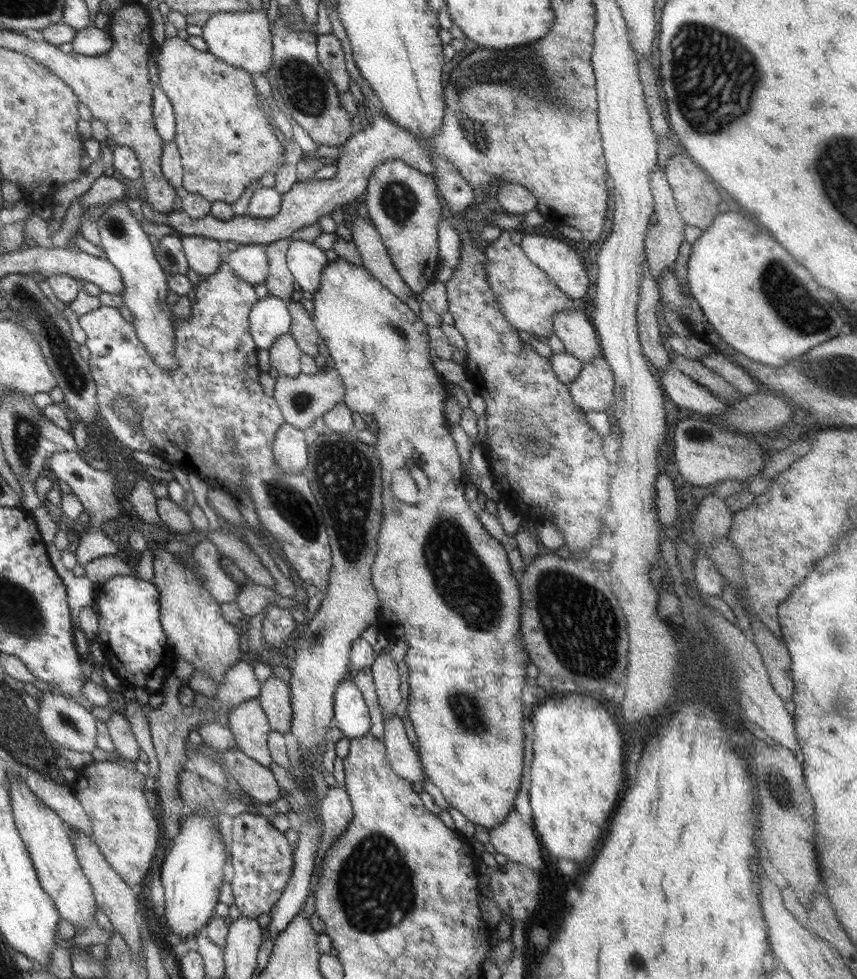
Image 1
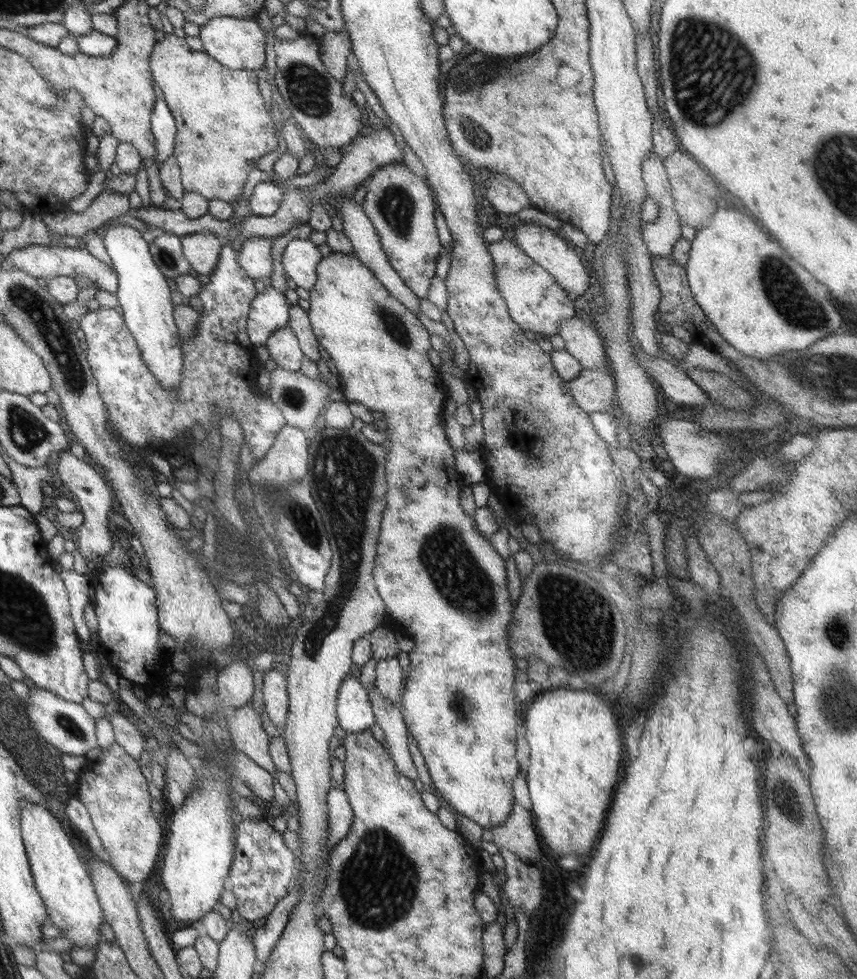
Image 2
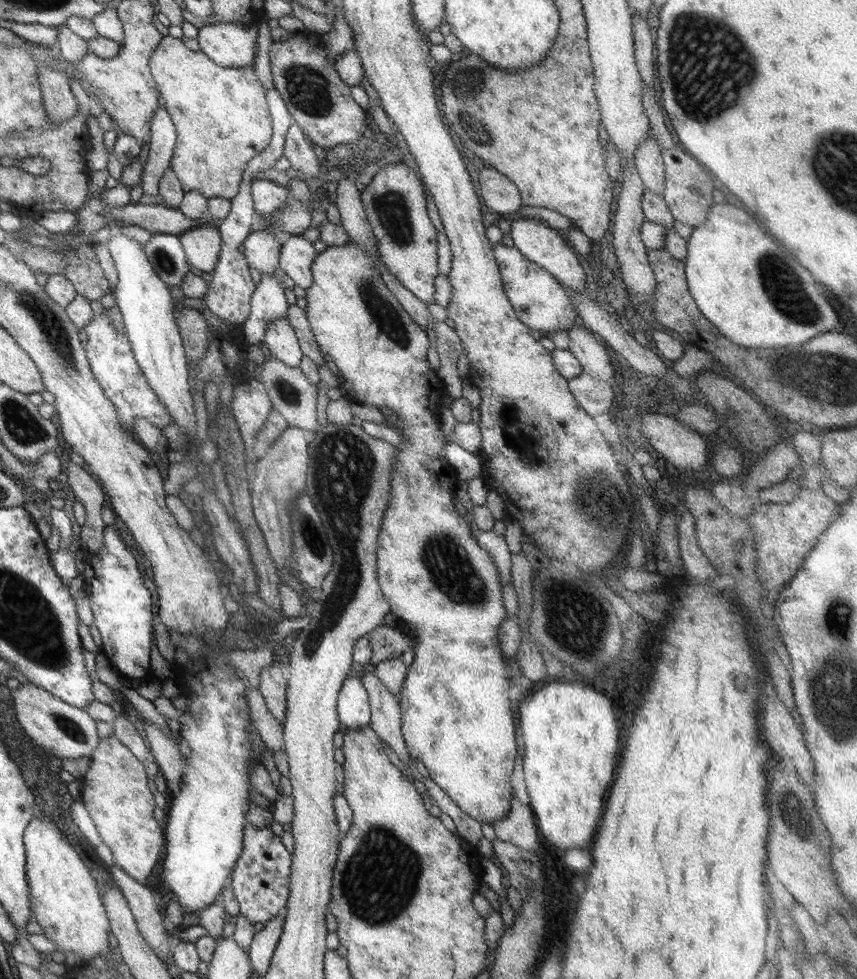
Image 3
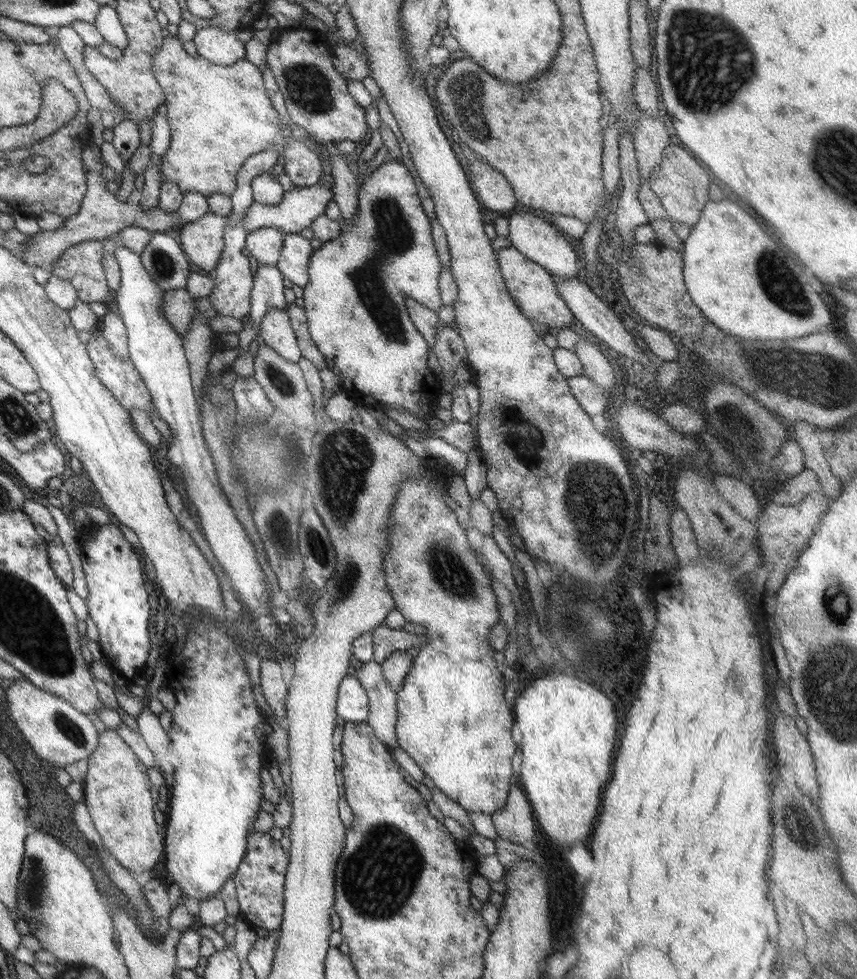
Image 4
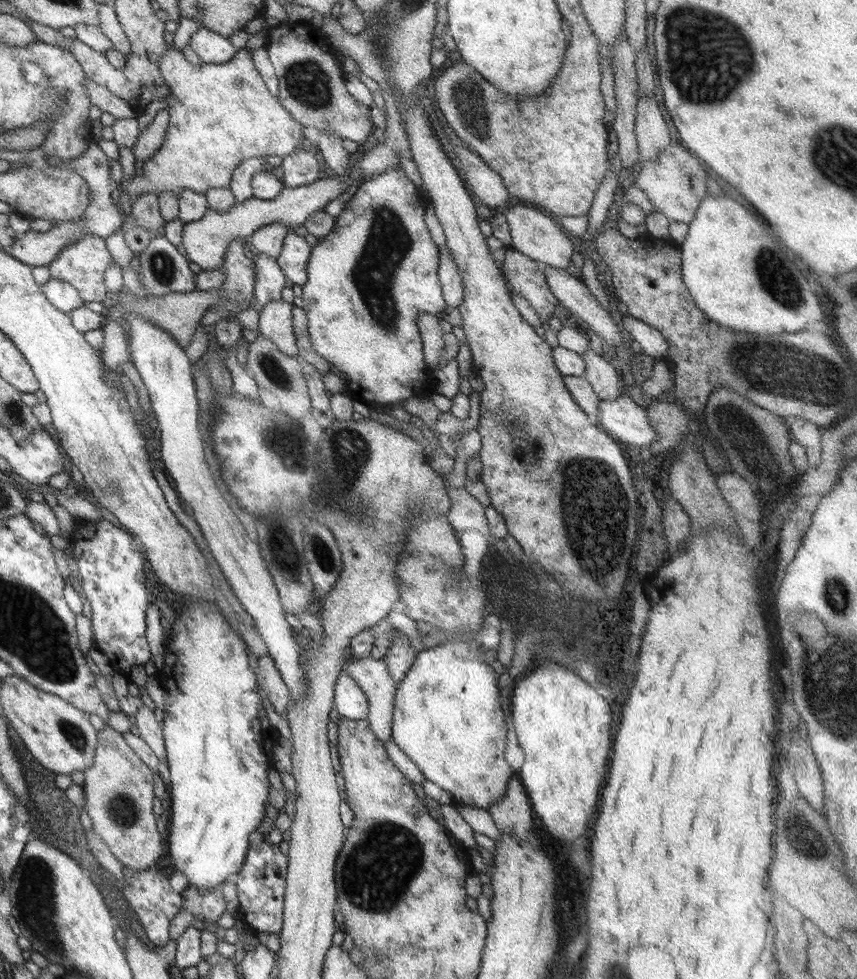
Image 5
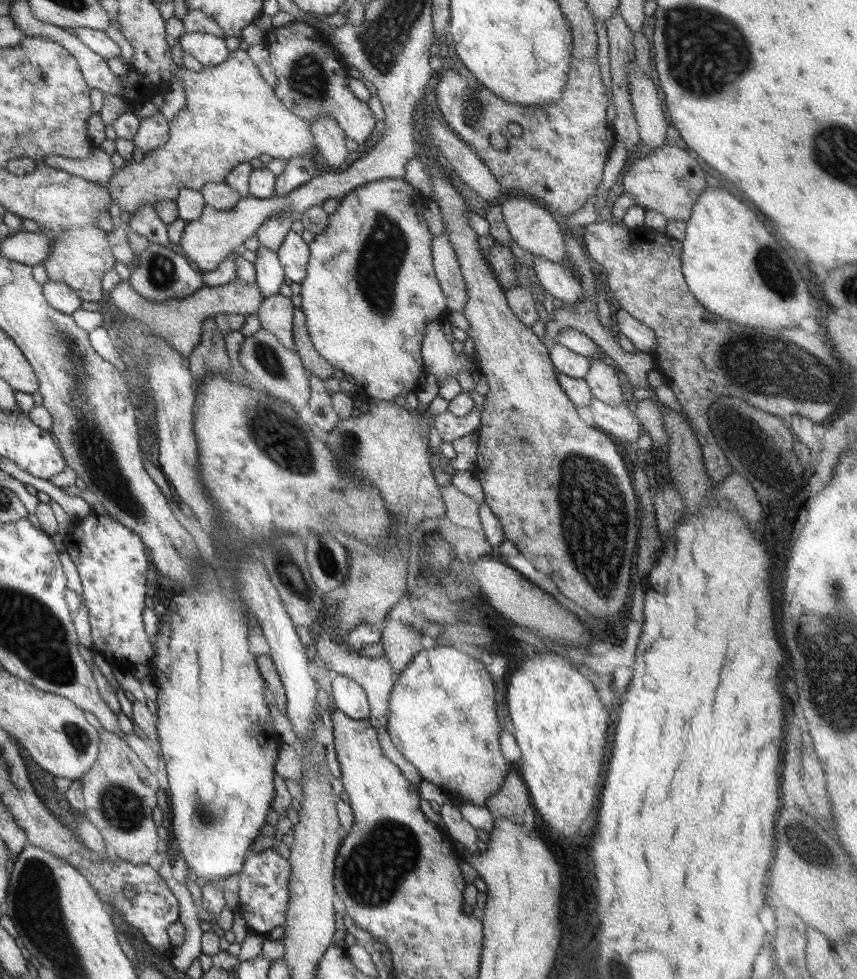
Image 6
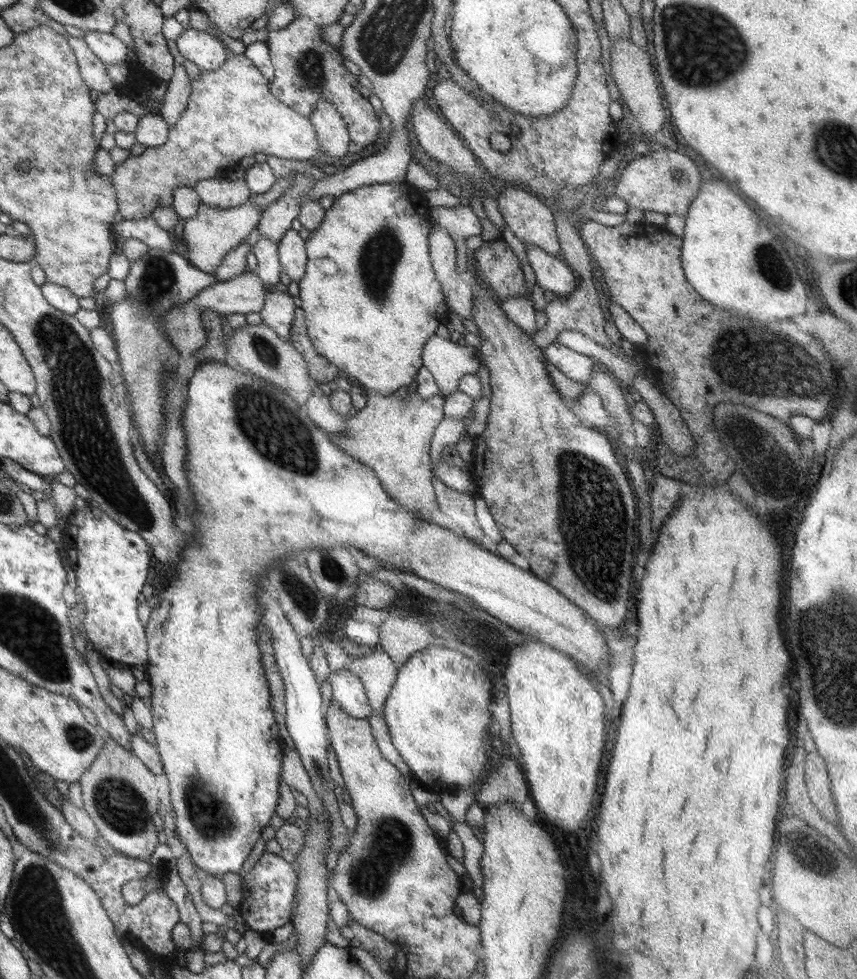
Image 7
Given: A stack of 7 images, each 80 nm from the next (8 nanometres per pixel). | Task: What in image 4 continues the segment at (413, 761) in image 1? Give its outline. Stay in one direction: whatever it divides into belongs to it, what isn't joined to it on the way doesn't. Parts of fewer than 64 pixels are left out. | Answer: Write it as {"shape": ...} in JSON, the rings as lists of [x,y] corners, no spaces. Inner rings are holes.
{"shape":[[[369,659],[355,669],[355,676],[368,699],[366,724],[385,747],[399,747],[395,735],[396,693],[385,680],[381,665]]]}

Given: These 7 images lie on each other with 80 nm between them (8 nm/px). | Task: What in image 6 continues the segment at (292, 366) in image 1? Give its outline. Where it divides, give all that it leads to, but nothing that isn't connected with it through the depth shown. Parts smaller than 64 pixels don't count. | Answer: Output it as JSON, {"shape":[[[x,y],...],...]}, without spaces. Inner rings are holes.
{"shape":[[[275,294],[264,298],[255,312],[260,328],[273,334],[287,350],[295,350],[292,341],[293,309],[289,298]]]}

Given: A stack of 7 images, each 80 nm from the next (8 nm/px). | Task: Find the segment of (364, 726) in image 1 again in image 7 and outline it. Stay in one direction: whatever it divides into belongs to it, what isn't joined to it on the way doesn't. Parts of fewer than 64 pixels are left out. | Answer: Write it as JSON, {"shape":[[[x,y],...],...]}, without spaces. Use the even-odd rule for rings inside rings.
{"shape":[[[347,669],[336,670],[329,676],[331,696],[339,708],[353,718],[367,718],[372,713],[361,681]]]}

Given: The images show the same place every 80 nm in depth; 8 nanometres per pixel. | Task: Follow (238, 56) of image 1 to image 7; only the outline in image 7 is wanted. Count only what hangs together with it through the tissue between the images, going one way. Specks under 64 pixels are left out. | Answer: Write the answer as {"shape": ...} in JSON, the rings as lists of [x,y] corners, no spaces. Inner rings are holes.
{"shape":[[[183,29],[175,39],[181,56],[195,64],[200,71],[217,70],[225,62],[225,48],[206,31]]]}

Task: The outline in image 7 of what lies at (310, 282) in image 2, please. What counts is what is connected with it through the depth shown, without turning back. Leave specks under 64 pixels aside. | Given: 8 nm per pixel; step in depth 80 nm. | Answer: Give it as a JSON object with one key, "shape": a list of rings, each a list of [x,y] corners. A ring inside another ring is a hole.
{"shape":[[[287,230],[276,244],[280,268],[291,281],[299,283],[303,278],[304,266],[307,262],[305,242],[295,230]]]}

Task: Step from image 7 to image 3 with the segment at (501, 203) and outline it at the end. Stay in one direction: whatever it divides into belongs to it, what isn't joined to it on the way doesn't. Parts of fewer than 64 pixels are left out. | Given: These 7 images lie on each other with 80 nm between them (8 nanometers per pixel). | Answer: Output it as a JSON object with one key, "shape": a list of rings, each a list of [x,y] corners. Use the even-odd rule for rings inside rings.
{"shape":[[[511,217],[509,238],[513,247],[531,263],[545,269],[568,292],[583,290],[586,274],[579,264],[579,256],[569,245],[562,232],[548,227],[537,219]]]}

